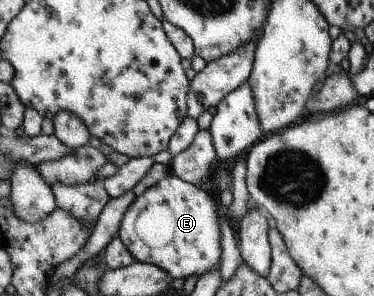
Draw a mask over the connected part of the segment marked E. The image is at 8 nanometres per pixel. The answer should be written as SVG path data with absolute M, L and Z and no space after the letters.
M168 173L164 178L134 197L125 209L118 226L118 239L140 263L153 263L168 272L172 278L186 279L192 274L202 275L214 266L219 268L219 228L215 205L219 204L209 188L197 186Z

